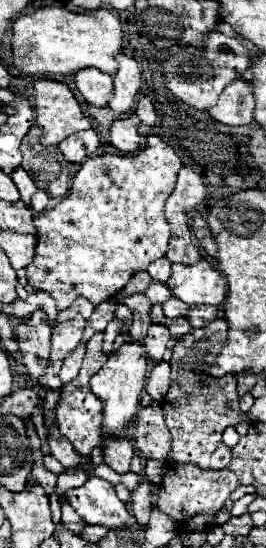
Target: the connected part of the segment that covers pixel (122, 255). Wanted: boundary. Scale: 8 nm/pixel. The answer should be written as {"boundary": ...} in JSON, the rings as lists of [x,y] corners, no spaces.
{"boundary":[[[149,136],[143,148],[135,154],[101,154],[83,162],[71,180],[67,196],[51,210],[33,218],[33,226],[37,228],[37,248],[33,262],[27,266],[29,284],[35,286],[35,290],[47,292],[55,300],[59,312],[69,308],[79,296],[87,298],[95,306],[115,296],[135,272],[147,270],[151,262],[165,256],[171,232],[163,214],[163,206],[177,184],[179,170],[179,156],[157,136]]]}

